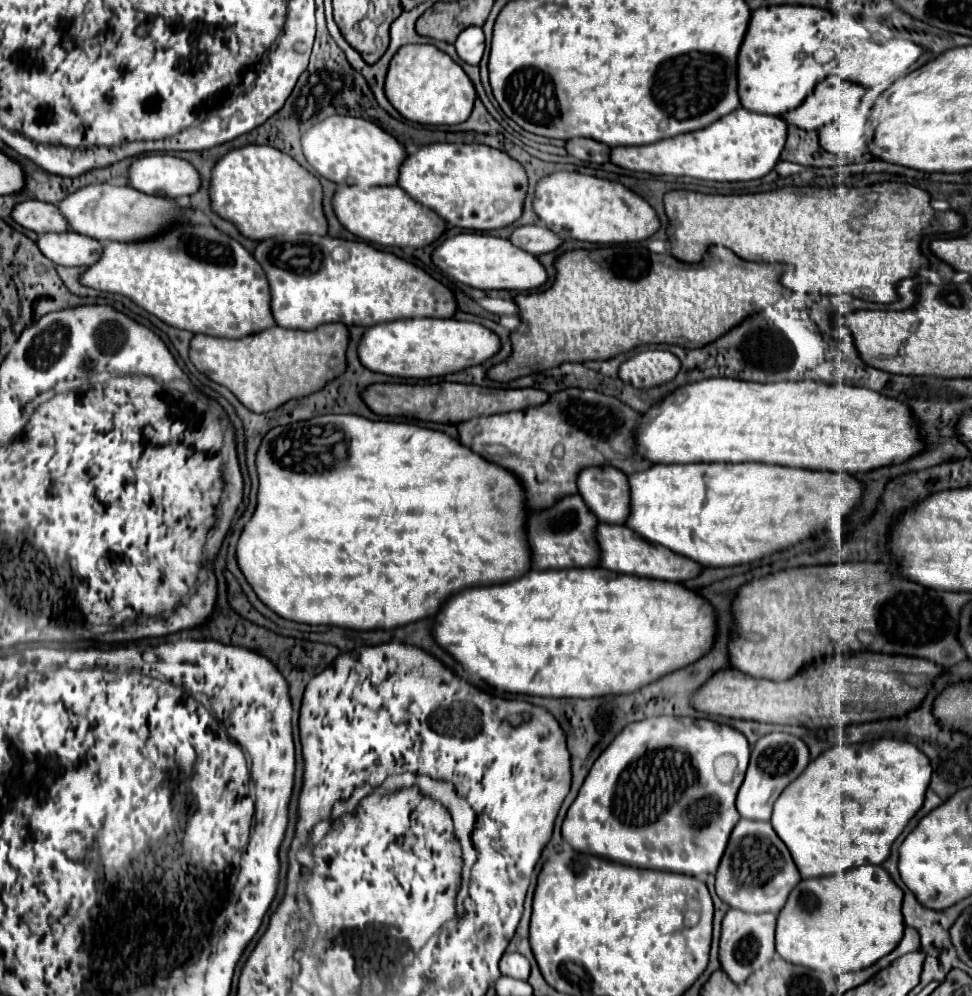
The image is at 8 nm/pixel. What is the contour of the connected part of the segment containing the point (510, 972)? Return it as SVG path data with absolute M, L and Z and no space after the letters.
M514 952L514 954L504 954L502 960L500 960L500 972L504 976L510 976L510 978L516 978L516 980L528 980L530 976L530 964L528 960Z

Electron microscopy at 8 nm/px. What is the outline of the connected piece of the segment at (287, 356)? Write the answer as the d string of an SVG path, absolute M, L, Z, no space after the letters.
M322 324L316 330L286 330L274 326L240 340L196 334L190 346L194 366L218 384L230 388L252 412L270 412L290 400L316 394L346 372L350 332L344 324Z

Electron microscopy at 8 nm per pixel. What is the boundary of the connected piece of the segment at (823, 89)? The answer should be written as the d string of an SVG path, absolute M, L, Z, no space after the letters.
M826 76L822 84L816 86L816 92L812 92L796 112L784 116L784 120L800 130L818 130L844 110L856 110L864 92L858 84L840 80L838 76Z

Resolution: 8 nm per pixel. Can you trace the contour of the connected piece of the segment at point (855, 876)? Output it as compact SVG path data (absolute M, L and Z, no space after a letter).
M882 866L802 880L778 914L776 952L798 966L828 974L846 974L872 966L890 954L904 934L902 890Z

